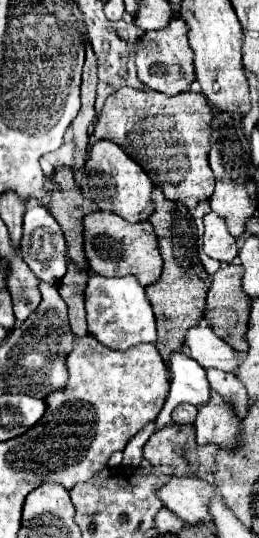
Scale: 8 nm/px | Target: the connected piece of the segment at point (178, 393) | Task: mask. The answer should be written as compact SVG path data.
M173 350L167 368L171 372L171 392L161 414L157 416L157 428L167 426L171 422L171 412L177 404L189 402L193 406L201 406L209 400L211 392L205 370L193 358L189 358L187 352Z

